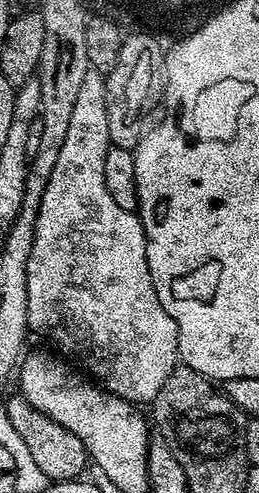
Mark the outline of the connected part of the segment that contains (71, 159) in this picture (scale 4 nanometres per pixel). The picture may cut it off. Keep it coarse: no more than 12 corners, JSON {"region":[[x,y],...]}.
{"region":[[85,73],[41,197],[27,325],[132,405],[179,338],[142,218],[105,189]]}

